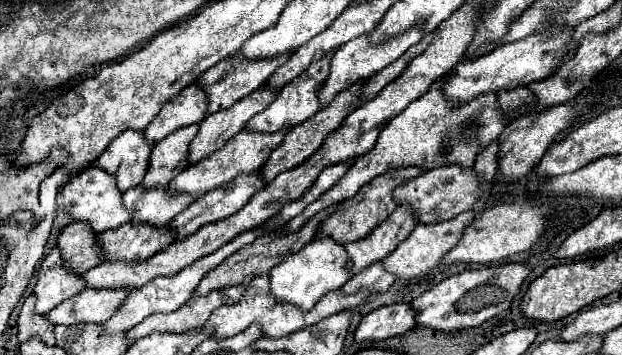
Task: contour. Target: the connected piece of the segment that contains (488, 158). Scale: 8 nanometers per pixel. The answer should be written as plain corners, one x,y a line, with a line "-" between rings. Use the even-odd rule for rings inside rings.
492,141
482,153
478,153
478,161
474,163
474,169
480,177
486,177
486,183
494,181
498,171
498,141

